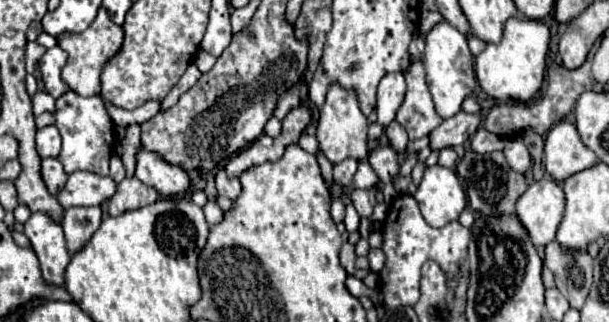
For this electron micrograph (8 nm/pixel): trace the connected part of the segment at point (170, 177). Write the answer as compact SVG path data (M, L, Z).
M139 150L135 176L143 184L153 186L163 198L183 198L191 190L189 174L179 166L167 164L161 156L153 152Z

